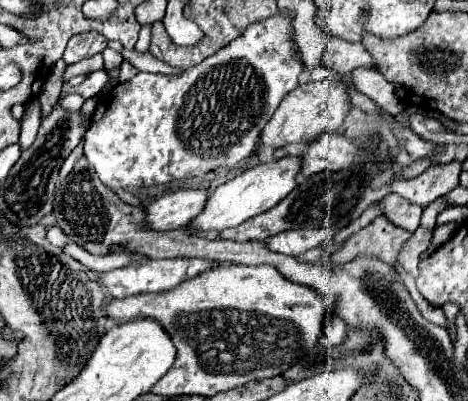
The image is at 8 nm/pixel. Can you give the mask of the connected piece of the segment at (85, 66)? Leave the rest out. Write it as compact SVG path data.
M94 55L94 57L88 57L88 59L82 59L80 63L74 63L70 67L66 67L66 73L64 73L64 82L67 82L70 77L74 75L88 75L90 71L98 71L104 69L104 63L102 63L102 55Z

